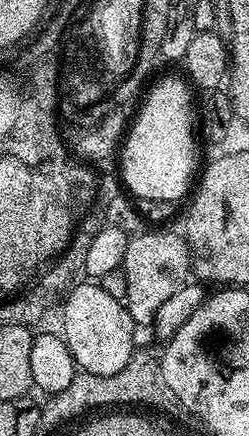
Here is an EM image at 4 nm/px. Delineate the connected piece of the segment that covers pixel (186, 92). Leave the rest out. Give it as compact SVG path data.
M175 76L157 81L148 90L135 116L135 125L130 125L121 144L123 180L127 183L126 191L132 197L178 202L183 195L188 195L196 175L195 140L197 144L197 124L193 119L190 91L188 81L183 78L178 80Z

